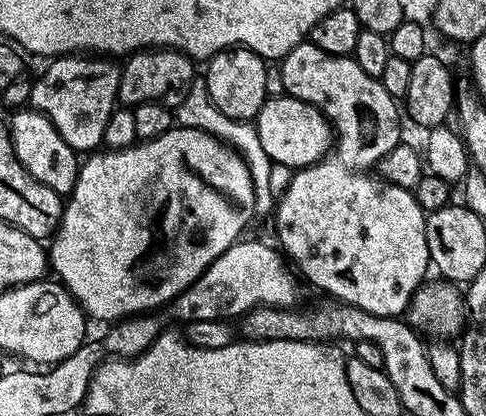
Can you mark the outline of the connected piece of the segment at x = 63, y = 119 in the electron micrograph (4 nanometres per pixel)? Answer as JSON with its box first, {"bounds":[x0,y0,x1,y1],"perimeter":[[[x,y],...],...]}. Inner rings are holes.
{"bounds":[29,54,121,152],"perimeter":[[[67,54],[52,59],[49,66],[41,75],[33,78],[33,87],[29,97],[29,106],[47,115],[51,124],[55,124],[55,132],[71,144],[71,148],[78,152],[93,152],[103,143],[103,128],[107,128],[107,120],[118,105],[117,93],[121,79],[121,66],[109,56],[86,56],[85,54]]]}

